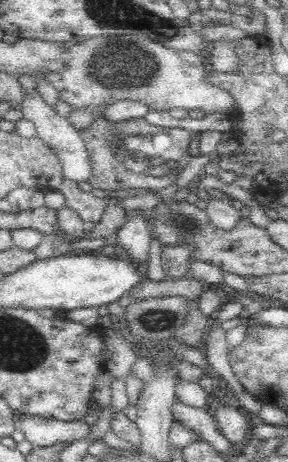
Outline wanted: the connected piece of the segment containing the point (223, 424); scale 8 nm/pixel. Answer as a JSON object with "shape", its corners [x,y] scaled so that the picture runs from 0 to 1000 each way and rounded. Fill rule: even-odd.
{"shape":[[[743,874],[736,887],[750,924],[795,961],[830,965],[854,952],[865,909],[823,883],[764,881]]]}

